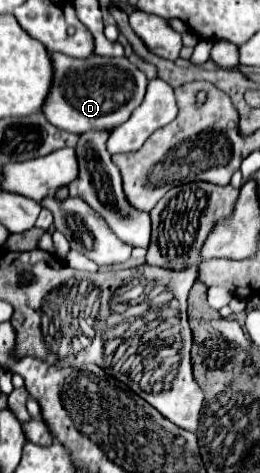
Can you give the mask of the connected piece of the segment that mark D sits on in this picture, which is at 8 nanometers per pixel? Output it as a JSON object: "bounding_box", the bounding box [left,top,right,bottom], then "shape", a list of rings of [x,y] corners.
{"bounding_box":[41,54,147,134],"shape":[[[49,54],[53,62],[53,86],[41,112],[53,126],[83,134],[87,130],[113,130],[129,120],[131,112],[141,104],[147,88],[145,74],[127,58],[69,58],[65,54]]]}

